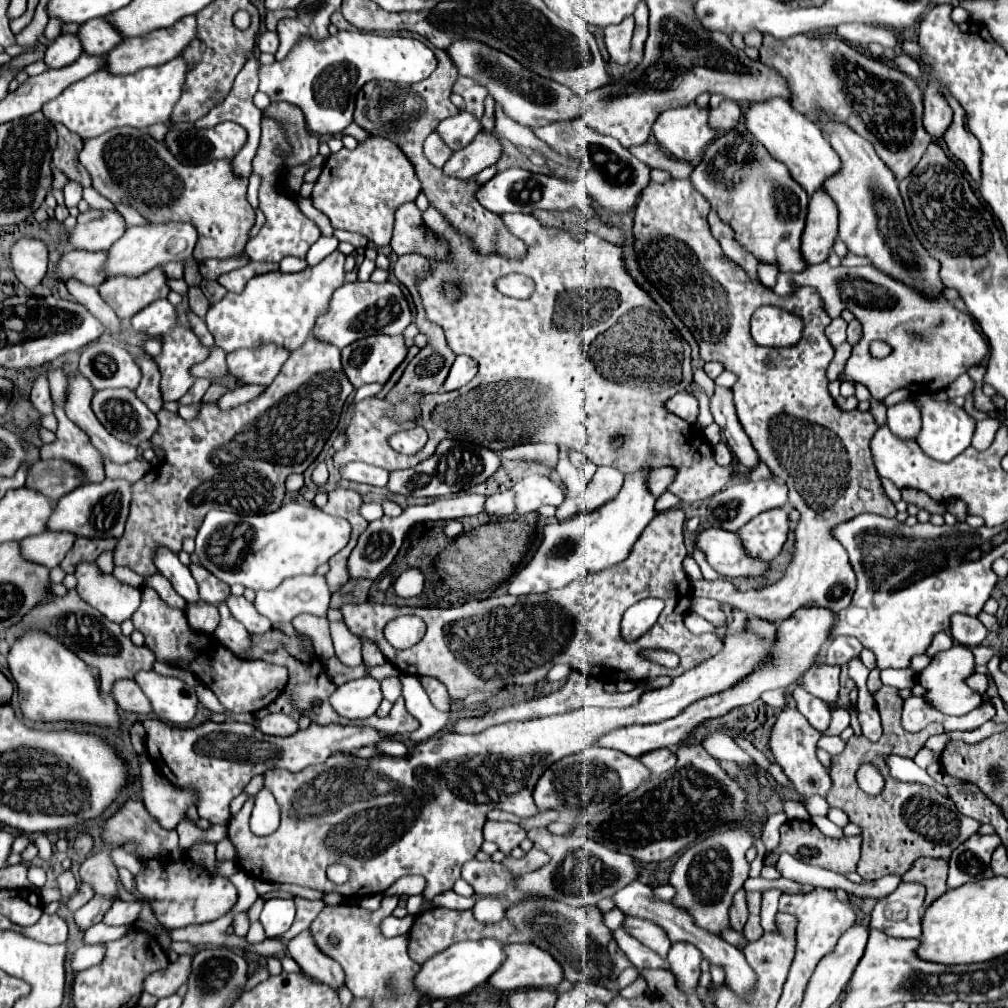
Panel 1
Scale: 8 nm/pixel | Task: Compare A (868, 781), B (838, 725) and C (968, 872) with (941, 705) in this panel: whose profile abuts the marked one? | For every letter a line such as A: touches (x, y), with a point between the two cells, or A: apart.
A: apart
B: apart
C: apart

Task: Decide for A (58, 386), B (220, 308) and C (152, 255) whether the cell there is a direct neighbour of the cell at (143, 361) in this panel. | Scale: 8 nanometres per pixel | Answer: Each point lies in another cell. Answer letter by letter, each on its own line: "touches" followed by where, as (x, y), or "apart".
A: apart
B: apart
C: apart

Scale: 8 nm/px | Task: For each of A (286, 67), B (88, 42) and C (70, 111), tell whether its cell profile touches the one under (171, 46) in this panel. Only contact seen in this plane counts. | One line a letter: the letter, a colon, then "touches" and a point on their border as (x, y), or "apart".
A: apart
B: touches (114, 47)
C: touches (141, 68)

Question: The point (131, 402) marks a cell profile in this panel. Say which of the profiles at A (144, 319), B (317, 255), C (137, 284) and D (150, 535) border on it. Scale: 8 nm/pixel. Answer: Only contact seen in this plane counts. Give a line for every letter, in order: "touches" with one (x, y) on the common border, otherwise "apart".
A: apart
B: apart
C: apart
D: touches (157, 426)

